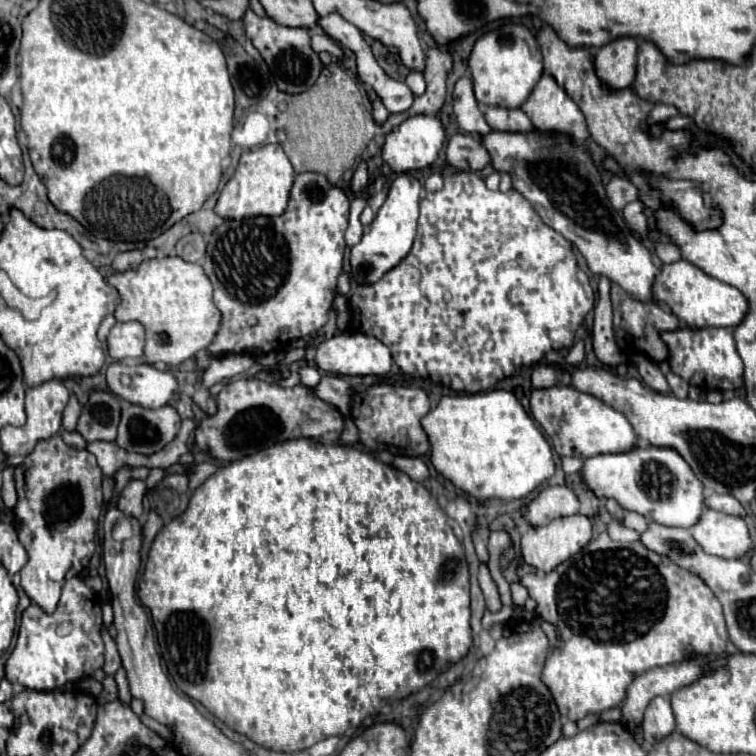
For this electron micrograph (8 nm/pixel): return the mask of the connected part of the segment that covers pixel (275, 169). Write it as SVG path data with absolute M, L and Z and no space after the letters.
M266 144L254 150L246 150L240 156L234 178L224 186L214 210L224 218L280 216L290 200L292 184L294 184L294 168L280 144Z

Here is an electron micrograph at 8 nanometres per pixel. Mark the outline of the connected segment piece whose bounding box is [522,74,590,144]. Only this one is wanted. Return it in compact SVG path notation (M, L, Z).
M550 74L540 78L528 100L522 104L522 110L540 132L564 132L570 134L578 144L590 138L578 104L570 100L566 90L560 88Z

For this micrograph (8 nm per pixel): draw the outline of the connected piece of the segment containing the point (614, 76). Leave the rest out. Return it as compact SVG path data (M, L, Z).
M622 36L604 44L596 52L596 74L608 88L620 90L632 86L636 76L636 50L636 40L630 36Z

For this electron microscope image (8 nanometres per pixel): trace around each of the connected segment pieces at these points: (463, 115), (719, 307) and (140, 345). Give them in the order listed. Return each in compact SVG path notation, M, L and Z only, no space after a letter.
M462 76L454 86L454 116L464 132L470 134L488 134L492 128L486 124L484 114L474 98L472 80Z
M678 260L674 264L664 264L660 268L660 274L656 276L652 284L652 294L658 300L658 304L668 306L682 324L686 326L738 326L748 310L748 302L742 296L740 290L736 290L730 284L724 284L708 274L704 274L700 268L690 264L688 260Z
M116 322L108 334L108 354L114 360L140 358L144 354L144 326L140 322Z

